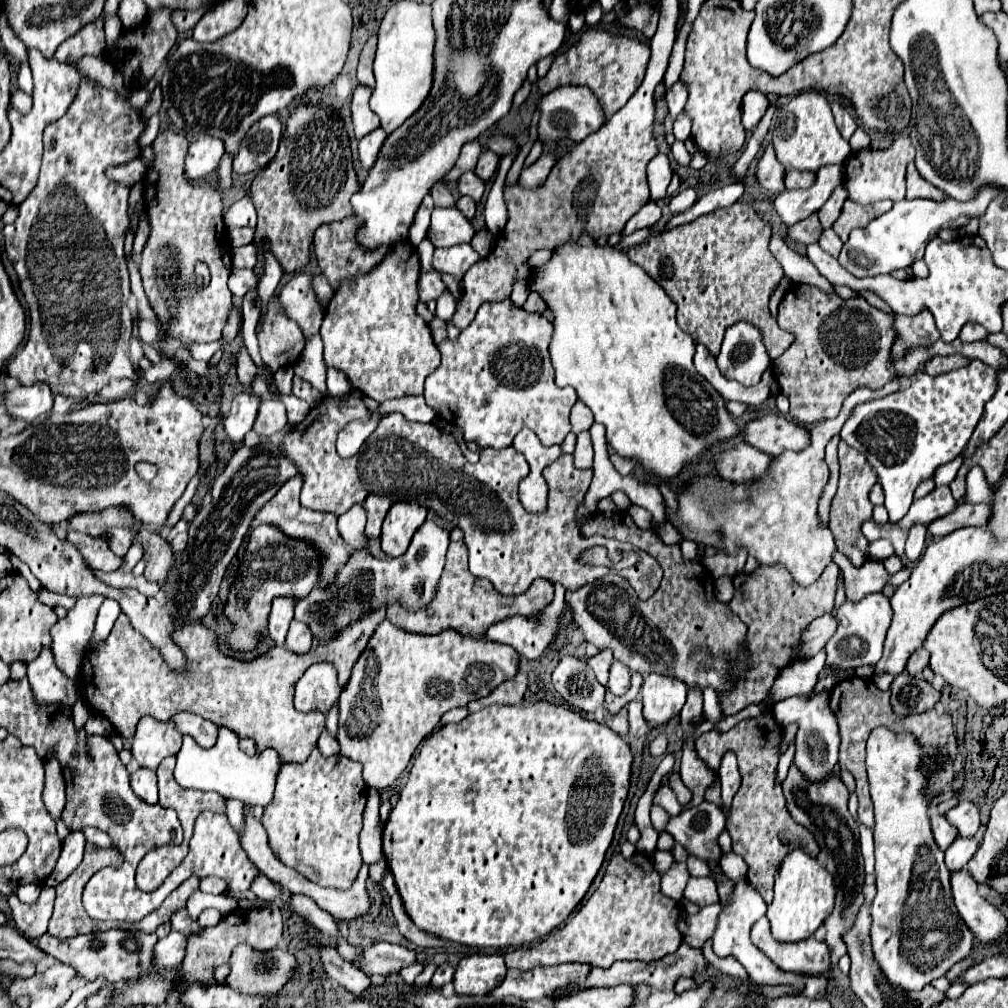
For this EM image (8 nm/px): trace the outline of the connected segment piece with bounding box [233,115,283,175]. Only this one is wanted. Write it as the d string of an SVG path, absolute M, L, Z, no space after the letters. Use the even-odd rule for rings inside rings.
M267 115L255 123L255 127L247 131L247 139L243 139L241 149L233 159L233 171L245 175L265 167L277 153L281 131L281 121L275 115Z

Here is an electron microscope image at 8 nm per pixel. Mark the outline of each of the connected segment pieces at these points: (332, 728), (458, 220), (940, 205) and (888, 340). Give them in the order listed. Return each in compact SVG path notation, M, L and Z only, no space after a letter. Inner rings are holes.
M337 703L329 709L329 713L327 713L327 731L333 735L333 737L337 737L337 727L339 727L339 707L337 707Z
M457 207L433 209L429 227L429 237L433 245L451 247L457 243L469 243L473 233L475 233L473 225Z
M981 185L977 195L965 203L945 197L943 201L933 199L903 199L891 207L891 211L873 219L865 229L853 229L849 241L843 245L837 261L855 277L875 277L879 273L889 273L893 269L909 267L915 259L923 257L923 251L931 239L937 237L941 229L961 229L973 217L981 217L991 199L995 199L997 189L991 185Z
M793 285L779 305L777 323L781 329L791 331L795 335L795 341L779 359L773 361L773 375L779 383L781 393L791 403L789 413L801 423L833 419L835 415L839 415L845 397L857 387L865 385L869 389L879 389L893 377L893 367L889 363L889 351L895 339L893 319L891 315L871 307L863 297L841 299L835 293L827 295L813 285Z

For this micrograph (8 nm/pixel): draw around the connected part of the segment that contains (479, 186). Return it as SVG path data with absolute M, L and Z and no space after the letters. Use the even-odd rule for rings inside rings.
M463 173L463 177L459 179L459 191L461 195L469 195L473 197L475 201L479 201L483 197L483 191L485 191L485 183L483 179L479 179L475 173Z

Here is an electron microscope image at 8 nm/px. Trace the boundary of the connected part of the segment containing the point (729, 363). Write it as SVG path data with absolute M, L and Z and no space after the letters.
M735 323L727 329L721 353L717 355L719 371L745 387L759 383L771 359L761 341L761 333L751 323Z

